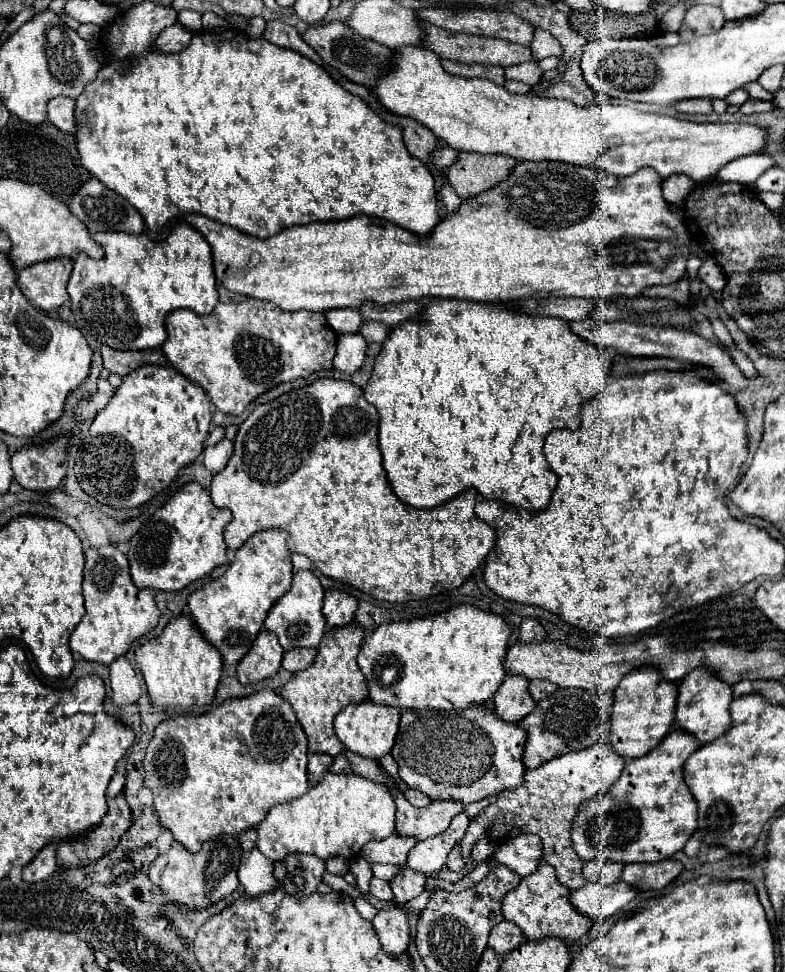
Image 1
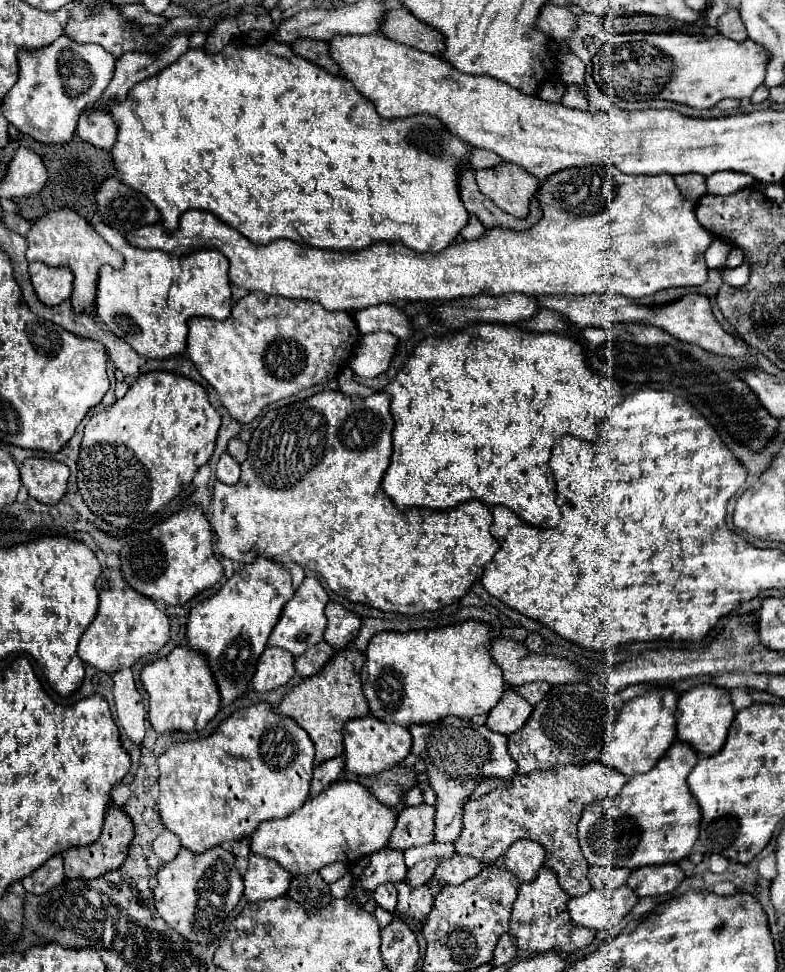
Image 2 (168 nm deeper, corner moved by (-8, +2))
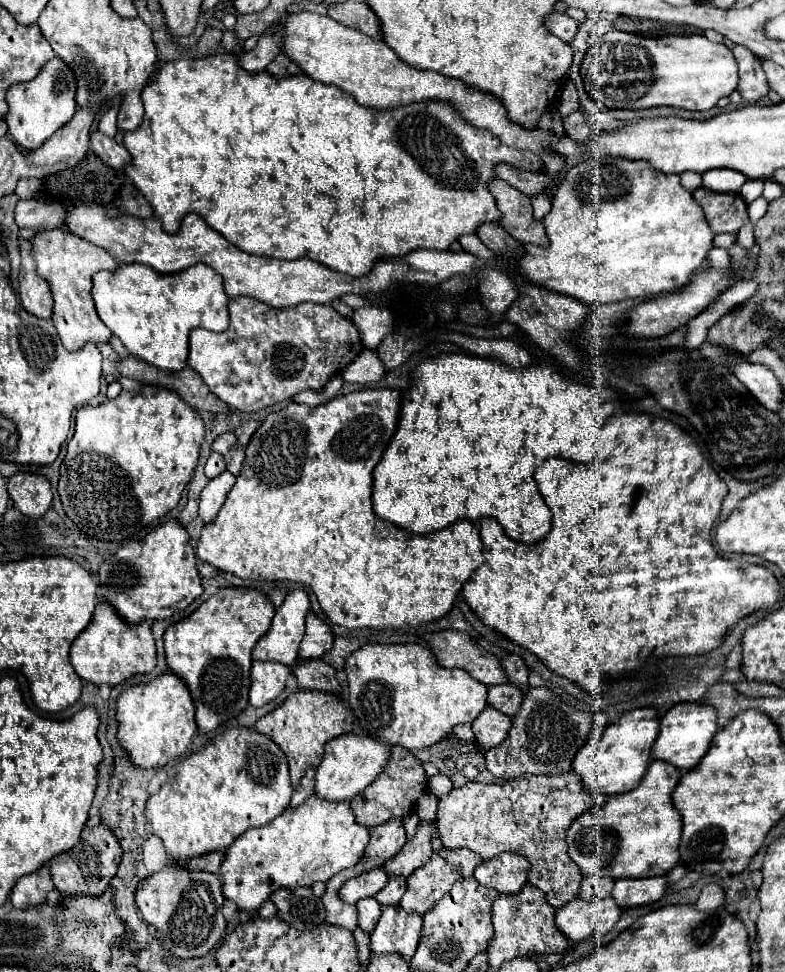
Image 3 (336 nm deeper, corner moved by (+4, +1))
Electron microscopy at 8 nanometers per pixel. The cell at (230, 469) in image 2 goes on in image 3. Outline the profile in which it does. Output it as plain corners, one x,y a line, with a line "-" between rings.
223,471
221,475
213,477
207,487
201,491
201,501
199,501
199,517
203,519
203,523
211,523
211,519
217,517
217,511
221,509
221,505
225,503
225,497
229,493
229,489
235,483
235,475
229,471

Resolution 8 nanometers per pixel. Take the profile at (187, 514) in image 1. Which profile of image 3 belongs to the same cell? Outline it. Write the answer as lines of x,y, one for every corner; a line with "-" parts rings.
177,521
161,523
153,527
141,541
131,541
123,545
99,567
99,583
99,595
129,625
137,625
141,621
169,619
171,615
191,605
193,599
203,593
189,535

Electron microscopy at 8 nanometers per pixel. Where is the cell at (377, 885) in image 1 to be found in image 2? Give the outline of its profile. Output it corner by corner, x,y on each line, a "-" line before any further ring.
381,884
381,886
377,886
377,890
375,890
375,902
381,908
393,912
395,906
397,906
397,890
395,890
395,884

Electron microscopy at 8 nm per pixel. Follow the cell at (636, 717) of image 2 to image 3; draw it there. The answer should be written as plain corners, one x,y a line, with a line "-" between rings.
651,707
631,710
620,716
617,720
619,723
609,725
601,733
597,745
586,747
586,741
585,745
580,747
573,759
573,769
579,775
583,789
587,789
593,797
609,797
633,791
641,783
651,763
653,741
657,739
659,719
654,716
659,717
657,710

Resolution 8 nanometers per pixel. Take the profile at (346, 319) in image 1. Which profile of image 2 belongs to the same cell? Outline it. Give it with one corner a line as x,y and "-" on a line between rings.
377,304
377,308
363,308
361,312
353,312
353,320
361,334
385,330
397,338
411,336
411,324
407,316
391,304

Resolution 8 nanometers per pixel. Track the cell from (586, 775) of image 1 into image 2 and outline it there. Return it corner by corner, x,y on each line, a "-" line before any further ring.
601,760
583,766
557,766
549,772
535,770
531,774
515,774
509,788
491,790
479,800
469,798
465,802
463,832
455,842
455,852
471,856
483,866
491,866
515,840
535,840
545,846
545,866
557,872
565,892
581,896
591,890
587,878
589,862
577,842
577,822
583,806
617,796
627,780
627,776
613,772

